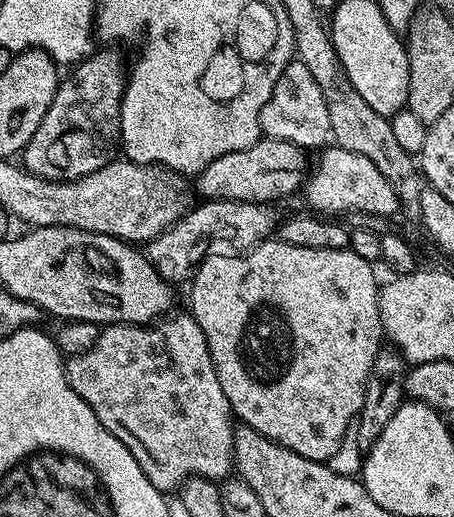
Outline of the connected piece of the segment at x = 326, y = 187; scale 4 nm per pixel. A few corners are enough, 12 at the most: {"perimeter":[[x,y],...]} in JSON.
{"perimeter":[[326,146],[303,184],[314,212],[398,214],[367,157]]}

